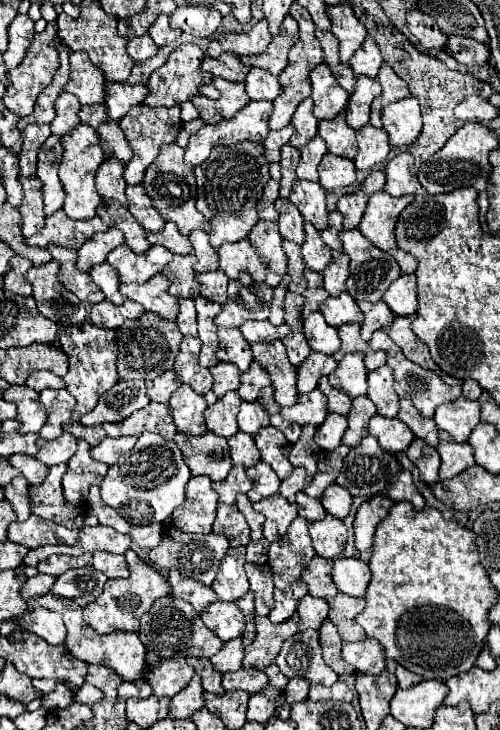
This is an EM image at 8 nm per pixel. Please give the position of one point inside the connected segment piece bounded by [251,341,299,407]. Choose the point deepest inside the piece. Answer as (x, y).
(272, 356)

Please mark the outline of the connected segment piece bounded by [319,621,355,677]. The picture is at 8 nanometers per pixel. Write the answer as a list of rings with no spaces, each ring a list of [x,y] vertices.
[[[325,621],[319,629],[321,633],[321,647],[323,647],[323,659],[325,663],[339,675],[339,677],[349,677],[355,673],[355,669],[351,669],[351,665],[347,665],[343,659],[341,659],[341,637],[335,629],[335,625],[331,621]]]

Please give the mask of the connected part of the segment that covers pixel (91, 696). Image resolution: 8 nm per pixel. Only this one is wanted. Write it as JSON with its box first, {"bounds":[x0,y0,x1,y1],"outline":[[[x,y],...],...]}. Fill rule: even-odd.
{"bounds":[69,683,101,705],"outline":[[[83,683],[79,689],[75,689],[75,685],[71,685],[69,689],[75,693],[75,699],[77,699],[79,703],[91,705],[91,703],[97,703],[97,701],[101,699],[101,691],[99,691],[97,687],[89,685],[89,683]]]}

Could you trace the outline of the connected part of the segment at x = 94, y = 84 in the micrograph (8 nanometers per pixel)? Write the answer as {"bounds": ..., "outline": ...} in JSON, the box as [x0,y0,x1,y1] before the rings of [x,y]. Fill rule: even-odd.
{"bounds":[65,51,105,105],"outline":[[[73,51],[71,59],[71,73],[65,91],[73,93],[81,105],[95,105],[105,103],[105,77],[103,73],[89,61],[87,53]]]}

